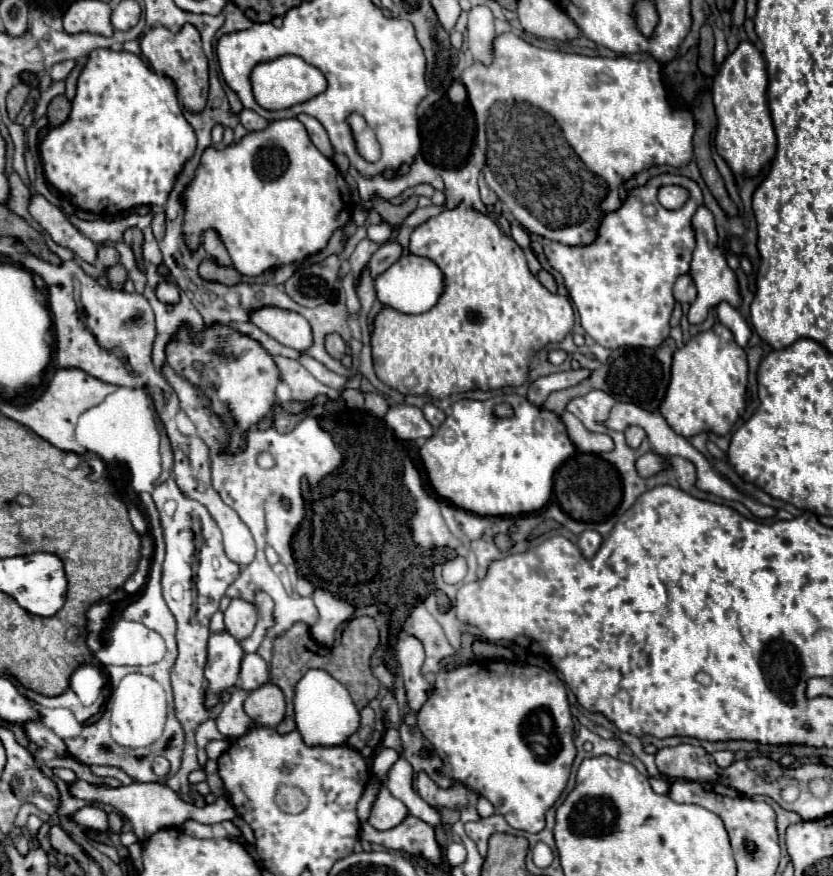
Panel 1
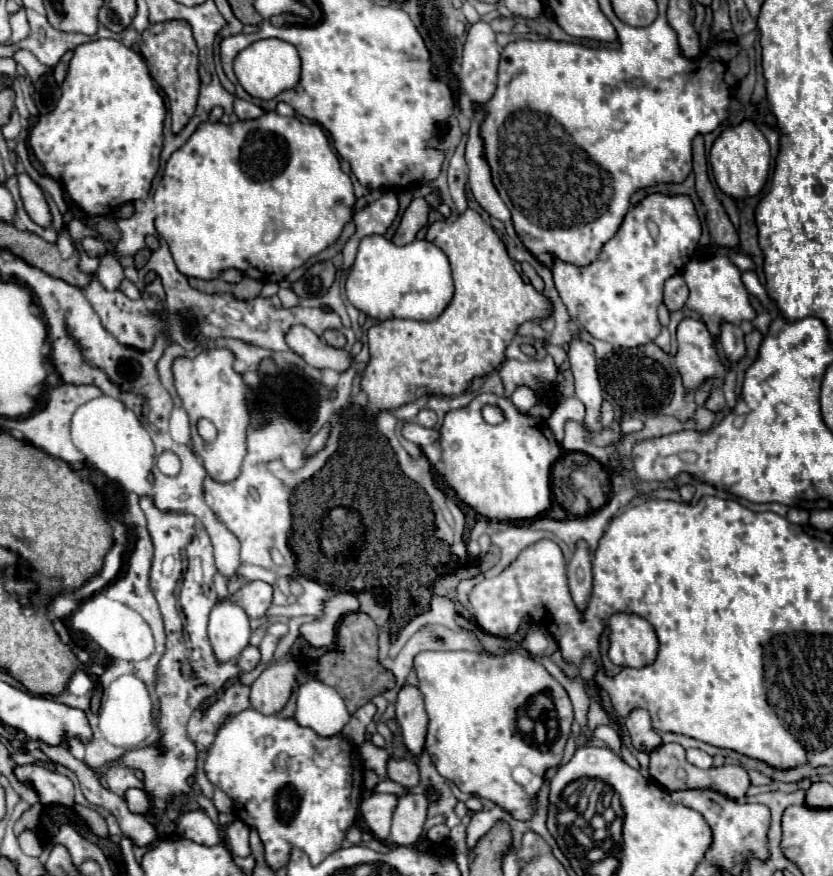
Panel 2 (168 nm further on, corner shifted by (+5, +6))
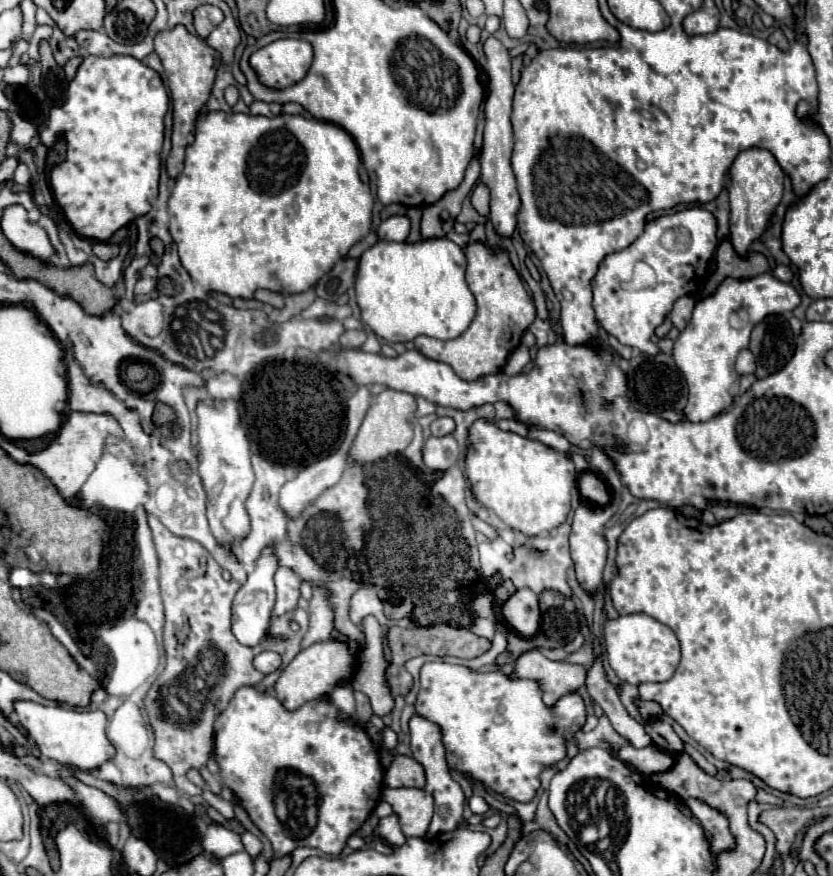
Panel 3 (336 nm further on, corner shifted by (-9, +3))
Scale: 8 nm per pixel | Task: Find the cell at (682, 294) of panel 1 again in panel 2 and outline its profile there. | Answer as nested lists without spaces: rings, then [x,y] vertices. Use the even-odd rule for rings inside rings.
[[[674,275],[664,283],[664,303],[670,311],[682,309],[688,299],[688,287],[682,279],[682,275]]]

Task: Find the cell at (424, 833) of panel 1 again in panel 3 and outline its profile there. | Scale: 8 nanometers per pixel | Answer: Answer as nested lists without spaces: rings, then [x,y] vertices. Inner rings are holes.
[[[384,788],[382,798],[394,808],[394,814],[400,818],[404,836],[422,838],[428,832],[434,814],[434,798],[428,792],[420,788]]]

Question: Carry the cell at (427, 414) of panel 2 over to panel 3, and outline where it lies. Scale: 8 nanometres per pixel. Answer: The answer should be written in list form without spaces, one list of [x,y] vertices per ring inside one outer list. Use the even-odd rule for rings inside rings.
[[[438,418],[432,422],[432,436],[446,436],[454,432],[454,420],[452,418]]]

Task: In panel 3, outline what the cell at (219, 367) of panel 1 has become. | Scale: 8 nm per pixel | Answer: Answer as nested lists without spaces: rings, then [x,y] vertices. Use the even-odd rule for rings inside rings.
[[[226,400],[220,406],[198,406],[198,474],[206,490],[206,516],[214,538],[224,548],[232,548],[250,532],[250,516],[244,508],[254,472],[250,466],[250,442],[240,422],[238,402]]]

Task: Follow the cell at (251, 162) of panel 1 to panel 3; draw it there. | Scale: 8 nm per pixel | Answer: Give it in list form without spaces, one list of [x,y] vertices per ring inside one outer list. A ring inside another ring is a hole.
[[[220,110],[204,112],[204,116],[196,120],[194,142],[186,148],[184,170],[176,178],[176,184],[172,190],[172,204],[168,200],[170,234],[178,246],[178,256],[184,270],[190,274],[194,284],[198,284],[204,292],[212,290],[212,292],[228,294],[230,298],[252,298],[258,288],[266,288],[272,292],[286,290],[286,294],[298,294],[314,288],[318,280],[334,268],[334,262],[342,260],[348,254],[348,250],[358,240],[362,240],[372,228],[374,198],[370,194],[370,188],[360,180],[358,166],[360,166],[360,154],[354,140],[346,130],[338,128],[336,124],[308,120],[304,116],[288,116],[288,114],[266,118],[266,116],[252,116],[242,112],[220,112]]]

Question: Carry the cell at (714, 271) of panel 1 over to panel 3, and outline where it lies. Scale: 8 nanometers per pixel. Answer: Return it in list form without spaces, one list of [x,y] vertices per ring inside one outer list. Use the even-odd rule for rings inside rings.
[[[770,272],[754,280],[726,280],[710,300],[696,302],[690,324],[674,342],[674,362],[688,384],[688,402],[684,416],[690,422],[704,422],[732,406],[740,388],[740,374],[734,368],[736,356],[748,346],[750,332],[762,316],[794,310],[802,302],[800,292],[790,284],[774,278]]]

